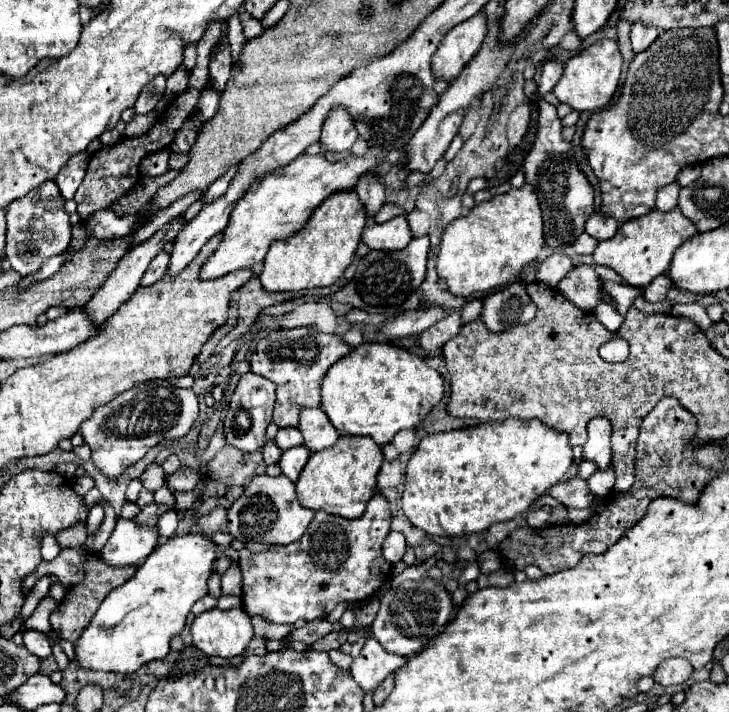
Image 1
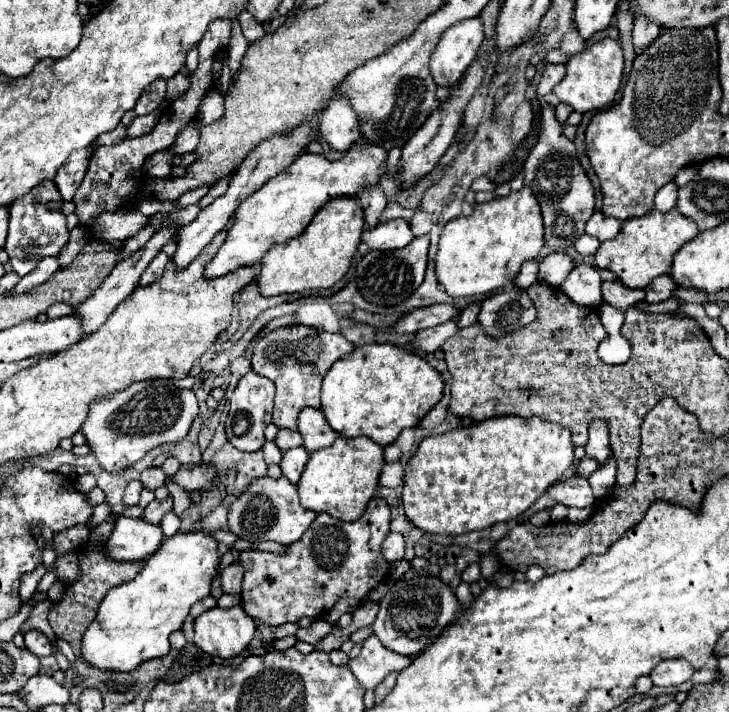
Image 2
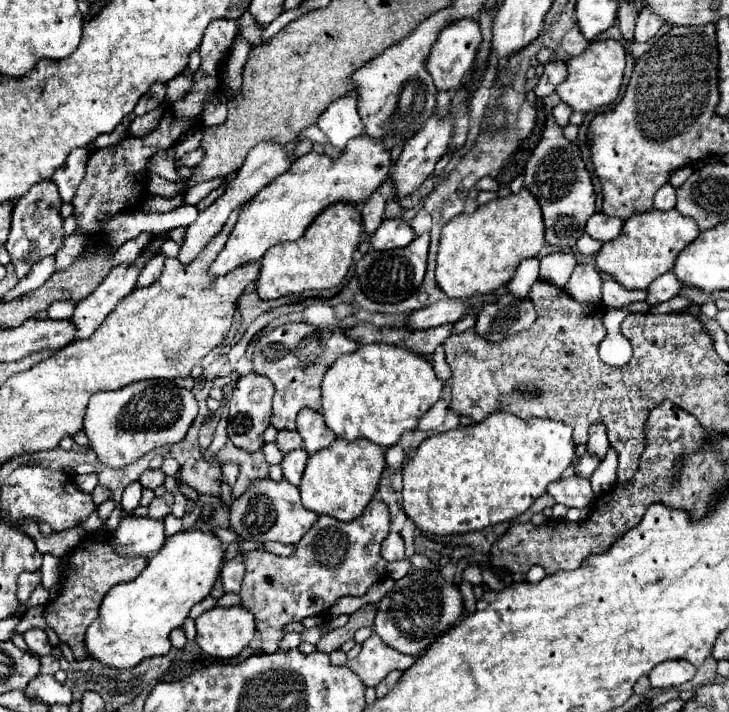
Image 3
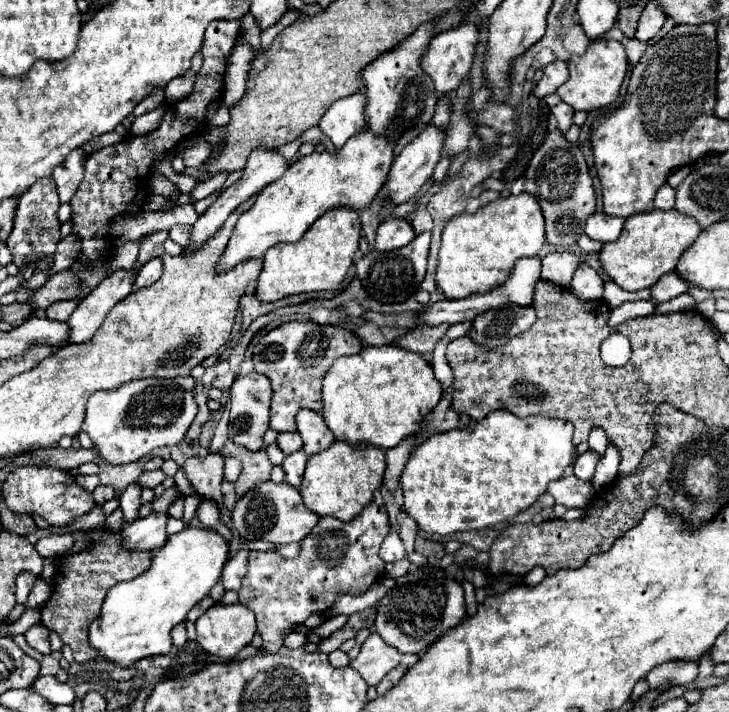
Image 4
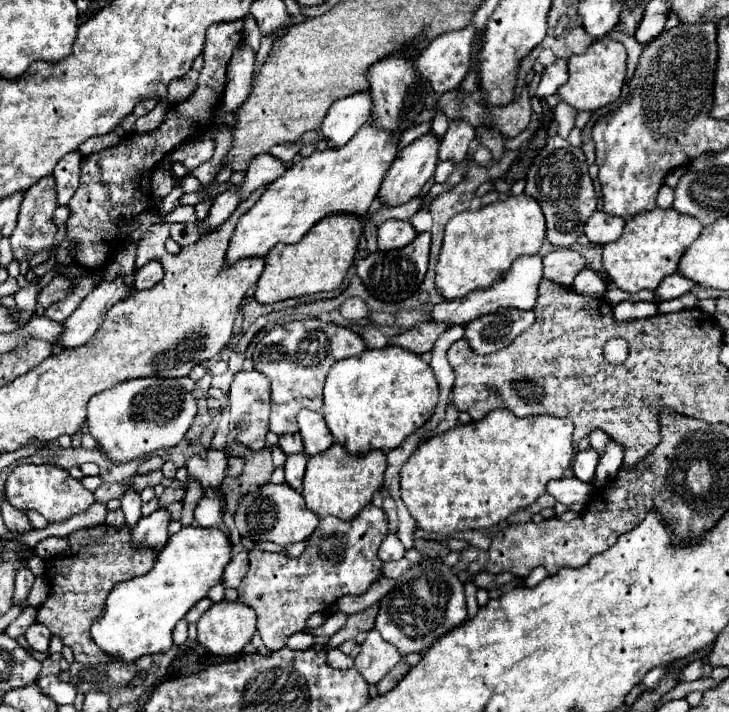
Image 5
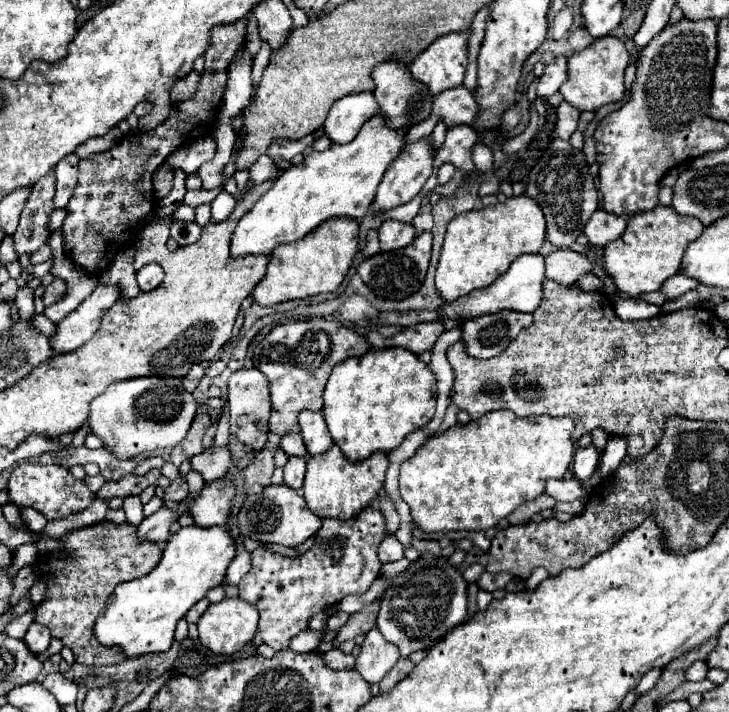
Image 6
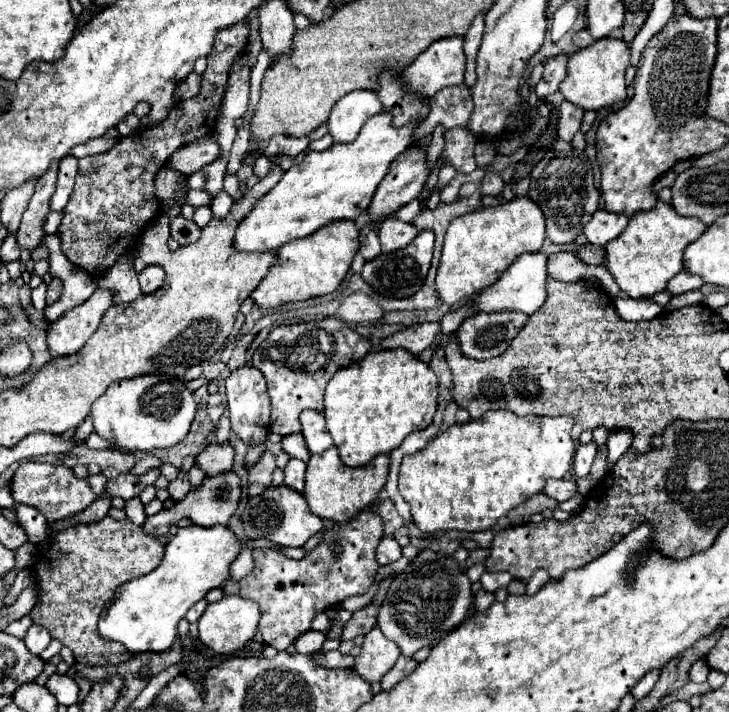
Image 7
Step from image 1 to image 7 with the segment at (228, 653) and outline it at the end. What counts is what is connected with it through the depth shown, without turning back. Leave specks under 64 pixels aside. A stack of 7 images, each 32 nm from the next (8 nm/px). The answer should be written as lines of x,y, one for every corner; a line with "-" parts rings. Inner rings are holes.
224,596
220,602
208,604
204,614
198,620
198,630
200,630
200,640
206,644
210,650
216,654
234,654
242,650
256,634
260,620
260,608
252,600
244,600
240,596

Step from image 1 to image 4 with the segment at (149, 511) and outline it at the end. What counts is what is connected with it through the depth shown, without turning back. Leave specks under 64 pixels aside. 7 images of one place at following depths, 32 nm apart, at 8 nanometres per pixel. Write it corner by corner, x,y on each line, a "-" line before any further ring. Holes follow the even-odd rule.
166,490
160,498
154,498
154,502
152,502
152,512
154,512
154,514
160,514
160,512
166,514
176,496
178,496
176,490

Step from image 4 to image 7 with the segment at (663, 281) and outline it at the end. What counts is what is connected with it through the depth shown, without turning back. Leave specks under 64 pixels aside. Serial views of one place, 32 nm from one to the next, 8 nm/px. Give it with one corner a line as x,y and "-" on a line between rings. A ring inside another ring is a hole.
680,272
680,274
676,274
670,282
668,282
668,288
664,288
666,292
670,292
672,296
678,296
678,294
684,294
684,292
688,292
688,290
696,290
696,288
700,288
704,282
702,282
702,278
698,278
698,276
692,276
692,274
688,274
688,272

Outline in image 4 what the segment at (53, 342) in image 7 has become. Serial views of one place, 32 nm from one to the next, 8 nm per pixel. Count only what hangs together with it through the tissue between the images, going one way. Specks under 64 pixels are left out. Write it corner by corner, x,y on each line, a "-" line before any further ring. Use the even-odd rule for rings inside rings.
136,264
132,270
118,268
110,276
106,276
96,290
92,290
84,300
78,302
74,314
68,320
70,340
72,344
86,342
94,336
94,332
104,322
104,316
134,290
136,272
142,264

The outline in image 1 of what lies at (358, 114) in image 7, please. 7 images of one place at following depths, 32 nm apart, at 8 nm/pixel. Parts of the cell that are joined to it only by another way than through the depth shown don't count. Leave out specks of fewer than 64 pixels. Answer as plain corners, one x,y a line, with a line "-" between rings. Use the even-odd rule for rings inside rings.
344,108
332,110
332,114
326,118
322,126
322,138
320,138
322,152
350,150
356,138
358,134
352,124
352,116

